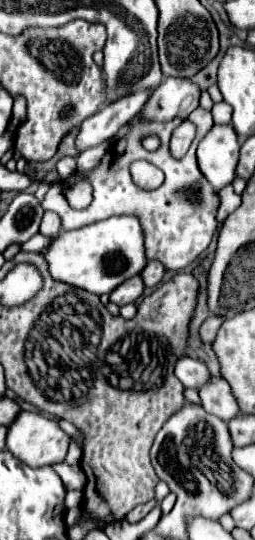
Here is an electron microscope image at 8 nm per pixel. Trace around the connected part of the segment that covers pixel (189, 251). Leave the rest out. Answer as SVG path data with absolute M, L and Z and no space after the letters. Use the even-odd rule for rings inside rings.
M197 107L187 119L191 123L195 123L197 137L193 139L193 145L183 159L175 159L169 151L169 139L173 135L173 131L183 123L181 117L175 117L175 121L169 121L169 123L155 123L155 125L135 123L131 133L127 133L123 139L119 139L115 143L115 147L103 157L99 167L93 173L87 175L89 183L95 189L93 203L87 209L81 209L81 211L73 209L67 203L67 199L63 197L59 185L49 187L49 191L45 195L45 201L41 203L43 209L45 211L55 211L61 217L65 231L73 231L73 229L103 221L103 219L107 219L111 215L117 215L117 213L137 215L143 221L145 245L147 245L147 257L149 259L161 261L165 265L165 269L169 269L169 271L179 271L179 269L191 265L209 247L209 243L213 241L213 235L217 233L215 213L217 213L217 207L219 207L219 197L215 195L211 185L207 185L207 181L203 181L203 177L199 177L199 167L197 167L197 159L195 159L195 149L197 149L199 141L213 127L211 111L205 111L205 109ZM145 135L161 137L161 149L155 151L155 153L145 151L143 149L143 137ZM135 159L145 159L145 161L157 165L165 173L165 181L159 189L145 191L131 181L129 165Z

